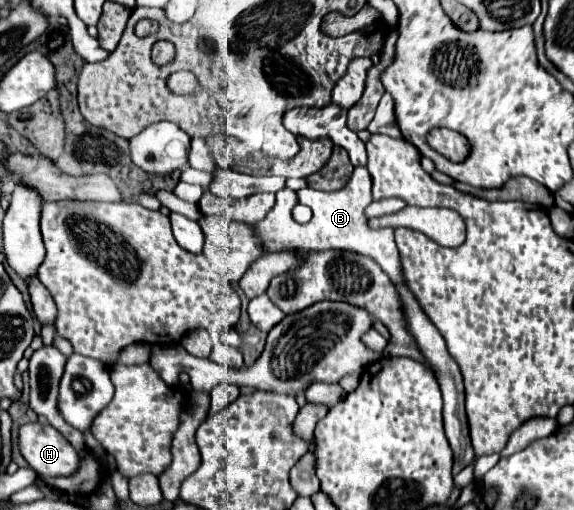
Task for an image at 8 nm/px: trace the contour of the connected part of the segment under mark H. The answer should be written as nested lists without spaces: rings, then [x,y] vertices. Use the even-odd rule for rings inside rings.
[[[37,422],[21,426],[19,448],[39,476],[73,476],[79,470],[79,452],[53,426],[41,426]]]

